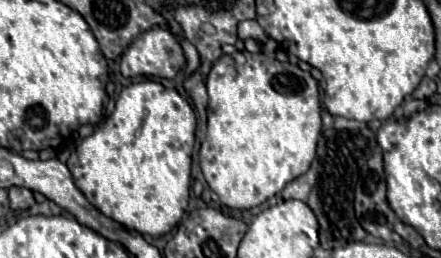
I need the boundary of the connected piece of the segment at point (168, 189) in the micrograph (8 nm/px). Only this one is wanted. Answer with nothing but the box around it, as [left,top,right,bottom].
[66,79,196,236]

